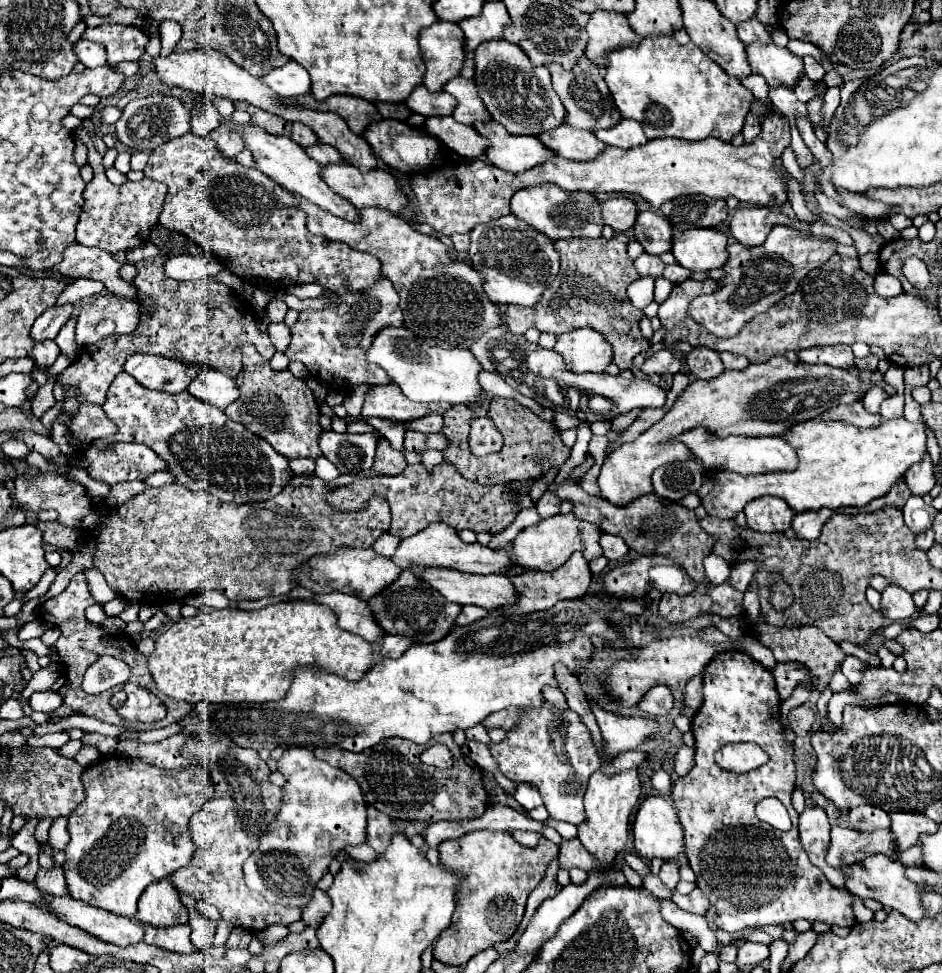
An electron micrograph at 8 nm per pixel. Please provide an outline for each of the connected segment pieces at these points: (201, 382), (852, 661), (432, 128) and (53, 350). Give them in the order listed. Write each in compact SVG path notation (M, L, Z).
M208 369L208 371L200 373L200 377L196 377L188 385L188 391L194 397L198 397L222 411L240 397L236 381L216 369Z
M846 657L844 663L840 665L840 671L846 675L846 679L852 683L852 685L858 685L860 679L862 679L862 671L868 669L868 665L856 657Z
M430 117L426 119L424 131L466 159L478 159L486 155L490 147L488 139L476 133L474 127L456 123L452 117Z
M54 341L52 343L36 343L30 355L32 355L36 367L44 371L44 369L48 369L58 359L60 349L58 349L58 345Z

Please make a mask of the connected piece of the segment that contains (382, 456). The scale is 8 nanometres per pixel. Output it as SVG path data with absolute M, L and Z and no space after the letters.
M380 439L376 447L376 459L374 465L368 471L362 471L356 477L372 477L372 475L398 475L406 469L406 457L402 451L392 449L388 439Z

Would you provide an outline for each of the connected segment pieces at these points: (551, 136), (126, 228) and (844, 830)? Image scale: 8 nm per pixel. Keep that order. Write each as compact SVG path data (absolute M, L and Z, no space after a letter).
M568 123L540 135L540 141L556 155L572 161L592 161L606 149L606 145L600 143L592 131L572 129Z
M78 127L73 133L75 138L87 147L88 164L94 172L92 181L84 191L86 205L76 228L77 242L88 247L100 247L110 253L132 251L140 245L146 245L150 241L150 231L158 225L158 217L168 187L146 177L138 183L128 181L120 187L112 185L105 175L103 156L96 150L88 131L84 127Z
M832 827L832 843L826 855L828 865L840 869L848 863L860 859L862 853L884 853L892 859L898 859L896 853L896 837L890 829L874 829L870 833L862 833L848 827Z

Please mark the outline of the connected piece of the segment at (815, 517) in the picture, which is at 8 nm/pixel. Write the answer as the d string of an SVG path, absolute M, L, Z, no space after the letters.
M822 507L818 511L804 511L804 513L798 513L794 517L794 523L792 523L792 529L798 533L800 539L816 539L822 531L822 525L824 521L832 515L832 511L828 507Z

